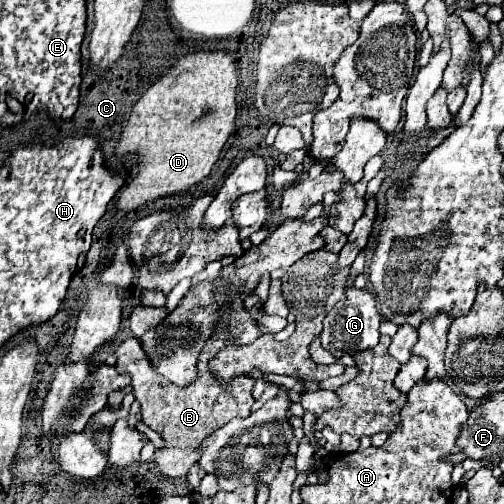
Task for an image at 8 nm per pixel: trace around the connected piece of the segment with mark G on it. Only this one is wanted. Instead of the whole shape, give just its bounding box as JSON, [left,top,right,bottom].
[319,288,381,358]

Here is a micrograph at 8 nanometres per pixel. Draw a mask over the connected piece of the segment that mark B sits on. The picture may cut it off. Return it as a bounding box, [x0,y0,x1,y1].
[117,294,263,479]

